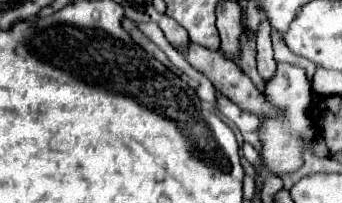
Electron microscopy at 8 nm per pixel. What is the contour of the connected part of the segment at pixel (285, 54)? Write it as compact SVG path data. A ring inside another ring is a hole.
M272 29L272 47L274 47L274 59L276 59L276 61L280 61L280 63L290 63L290 65L294 65L294 67L302 67L302 69L306 69L308 81L312 83L316 65L312 65L312 61L308 61L308 59L296 57L294 53L290 53L290 49L282 43L282 37L280 37L280 33L278 33L276 29Z

